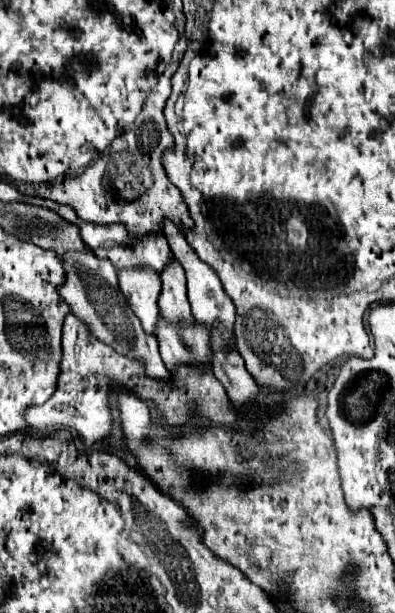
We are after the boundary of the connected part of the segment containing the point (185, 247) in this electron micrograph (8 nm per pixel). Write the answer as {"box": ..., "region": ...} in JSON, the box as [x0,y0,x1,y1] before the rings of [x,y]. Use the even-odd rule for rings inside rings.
{"box":[163,220,235,340],"region":[[[165,220],[163,222],[163,234],[169,242],[169,248],[171,252],[175,254],[175,258],[181,262],[181,266],[185,268],[185,274],[187,274],[187,292],[189,292],[189,304],[191,304],[191,310],[193,310],[193,318],[197,318],[197,322],[203,322],[207,328],[219,320],[219,330],[223,332],[223,338],[229,340],[233,336],[233,322],[235,322],[235,306],[231,302],[231,298],[225,294],[223,286],[221,286],[221,280],[215,276],[215,272],[197,256],[197,252],[189,246],[189,242],[185,240],[183,232],[171,222],[171,220]]]}

